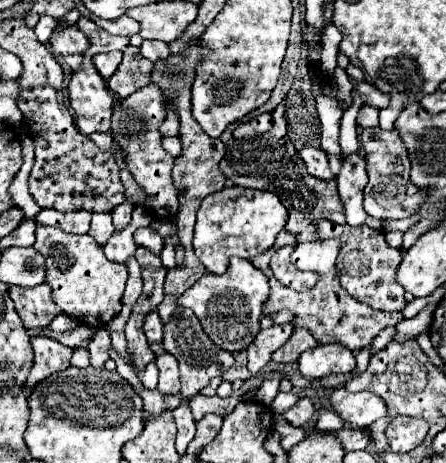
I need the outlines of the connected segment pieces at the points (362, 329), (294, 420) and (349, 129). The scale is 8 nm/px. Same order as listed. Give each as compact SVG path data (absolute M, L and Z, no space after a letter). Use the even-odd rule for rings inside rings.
M318 282L310 292L278 292L278 296L268 298L264 304L264 312L272 314L278 310L292 310L296 312L296 320L292 322L296 328L308 328L320 344L342 344L350 350L360 350L370 344L380 330L386 326L396 326L402 320L400 312L382 312L374 310L358 300L354 300L340 282ZM330 296L338 296L334 302Z
M300 398L292 408L288 408L282 416L290 422L290 424L294 424L294 426L304 426L304 424L308 424L310 420L312 420L312 414L314 414L314 404L312 404L312 400L308 400L308 398Z
M356 90L352 92L352 96L354 96L354 106L344 112L342 122L340 122L340 150L342 150L342 158L348 158L350 154L358 152L358 148L360 148L356 116L358 116L358 108L362 106L362 100L358 98Z

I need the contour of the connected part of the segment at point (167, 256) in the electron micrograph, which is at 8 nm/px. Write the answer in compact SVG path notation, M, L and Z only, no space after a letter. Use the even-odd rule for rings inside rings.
M172 238L164 240L164 244L166 244L166 246L164 246L160 258L162 258L162 262L166 264L166 270L170 270L172 266L176 266L176 262L174 262L174 244L172 244Z

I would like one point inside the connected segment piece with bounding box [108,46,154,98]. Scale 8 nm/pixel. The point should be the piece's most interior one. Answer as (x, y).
(135, 71)

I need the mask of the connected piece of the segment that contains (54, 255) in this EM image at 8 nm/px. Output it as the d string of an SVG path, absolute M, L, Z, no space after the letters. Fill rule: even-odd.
M36 224L34 248L46 258L46 284L52 288L52 298L68 316L82 320L92 328L100 328L120 312L126 286L126 266L110 262L104 256L102 246L98 246L90 234L66 234L60 232L60 228Z

